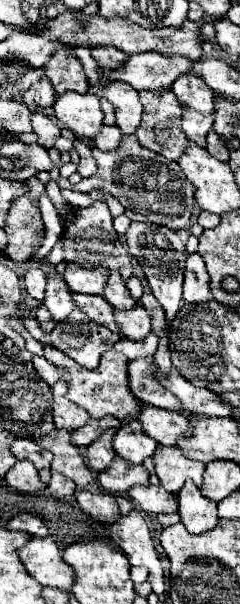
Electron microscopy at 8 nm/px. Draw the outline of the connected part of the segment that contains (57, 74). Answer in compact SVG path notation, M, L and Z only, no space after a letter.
M61 44L59 50L49 56L45 74L53 84L55 96L63 96L69 90L79 94L89 90L89 80L83 72L81 60L75 56L75 44Z

